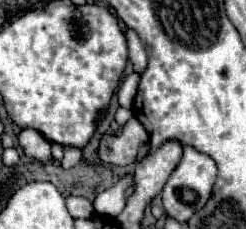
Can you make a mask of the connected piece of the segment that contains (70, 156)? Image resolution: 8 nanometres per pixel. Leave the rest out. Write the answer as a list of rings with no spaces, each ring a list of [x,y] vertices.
[[[64,147],[62,165],[64,165],[66,169],[68,169],[68,167],[74,167],[80,159],[82,159],[82,149],[80,149],[80,147]]]

